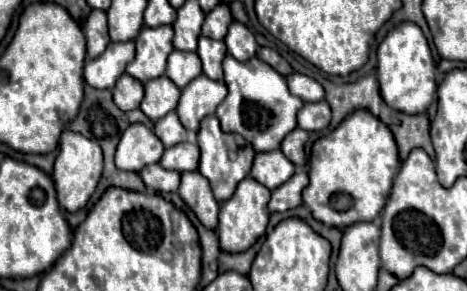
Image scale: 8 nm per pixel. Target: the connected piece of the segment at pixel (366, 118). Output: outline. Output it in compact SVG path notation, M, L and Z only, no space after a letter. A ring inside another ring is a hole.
M366 109L350 113L338 129L312 145L310 185L302 191L302 201L314 219L336 229L346 229L354 221L372 221L380 215L400 169L398 147L390 129Z

